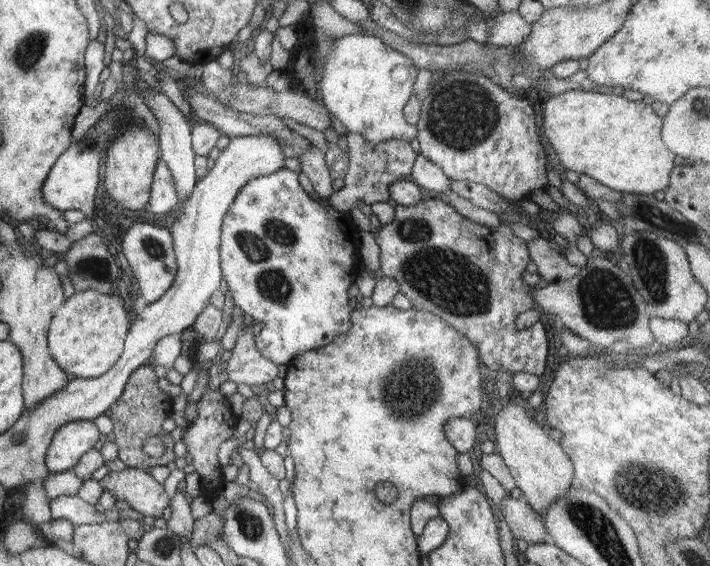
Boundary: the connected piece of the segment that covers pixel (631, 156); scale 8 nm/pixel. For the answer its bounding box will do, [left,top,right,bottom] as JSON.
[543,90,675,195]

